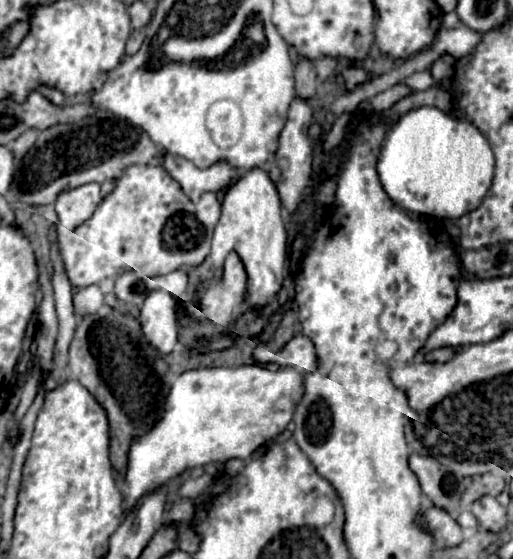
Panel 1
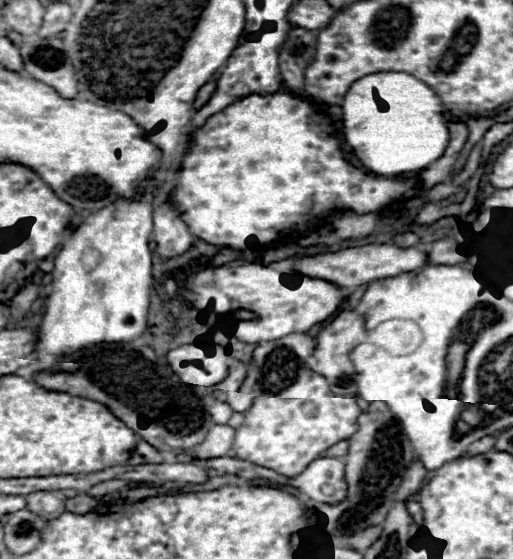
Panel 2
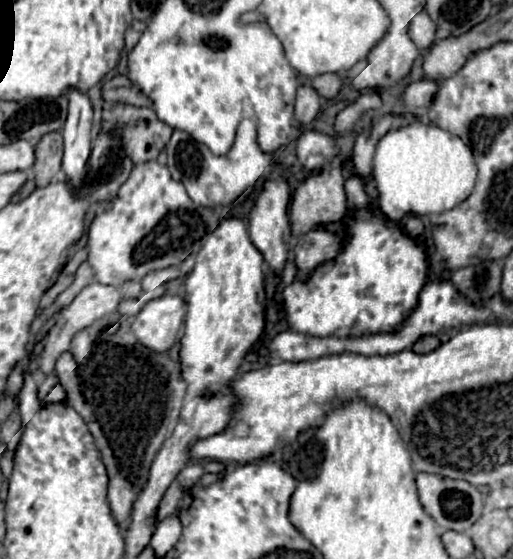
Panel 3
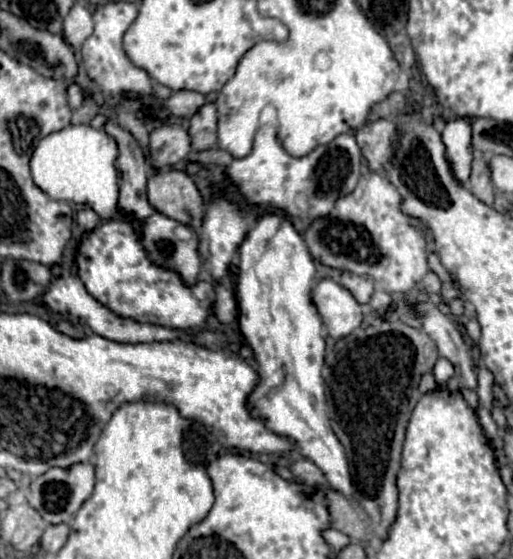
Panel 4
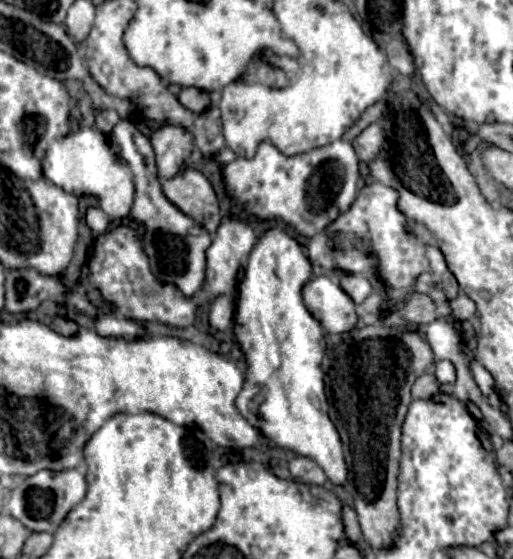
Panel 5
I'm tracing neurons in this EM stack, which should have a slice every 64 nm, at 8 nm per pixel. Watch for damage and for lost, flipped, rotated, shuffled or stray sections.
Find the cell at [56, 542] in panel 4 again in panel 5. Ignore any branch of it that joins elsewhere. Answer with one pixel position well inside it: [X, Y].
[38, 543]

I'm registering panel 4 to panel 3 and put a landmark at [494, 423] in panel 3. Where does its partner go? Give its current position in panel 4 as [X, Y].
[14, 412]

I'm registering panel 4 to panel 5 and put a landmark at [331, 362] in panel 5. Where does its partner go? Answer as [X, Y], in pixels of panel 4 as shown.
[333, 365]

